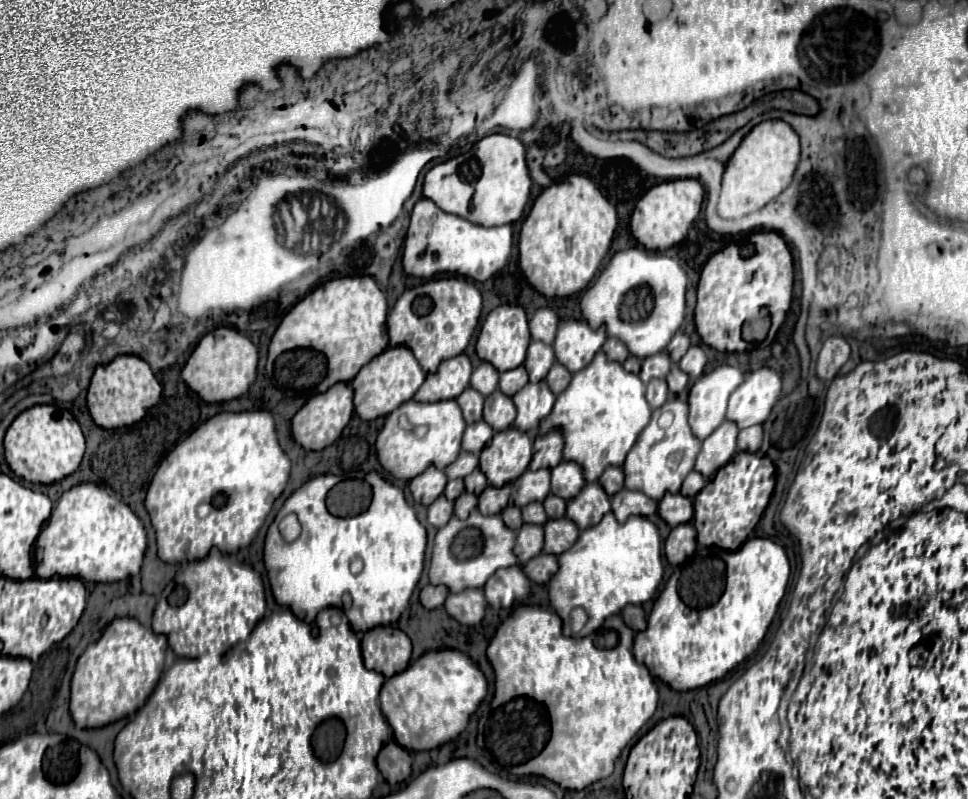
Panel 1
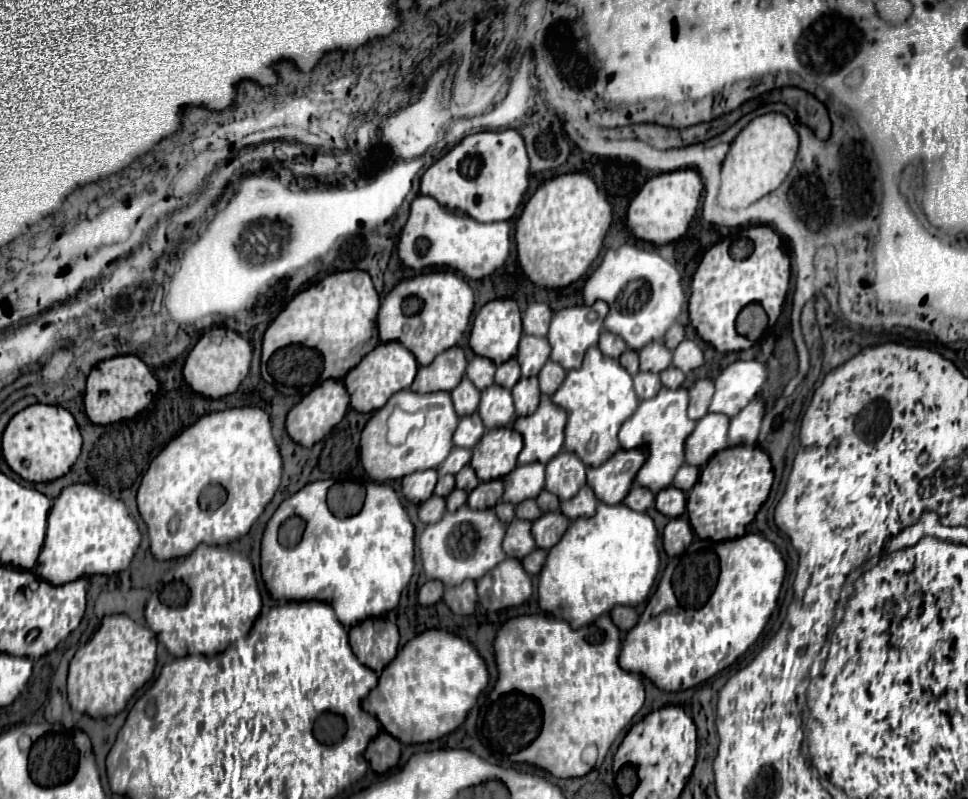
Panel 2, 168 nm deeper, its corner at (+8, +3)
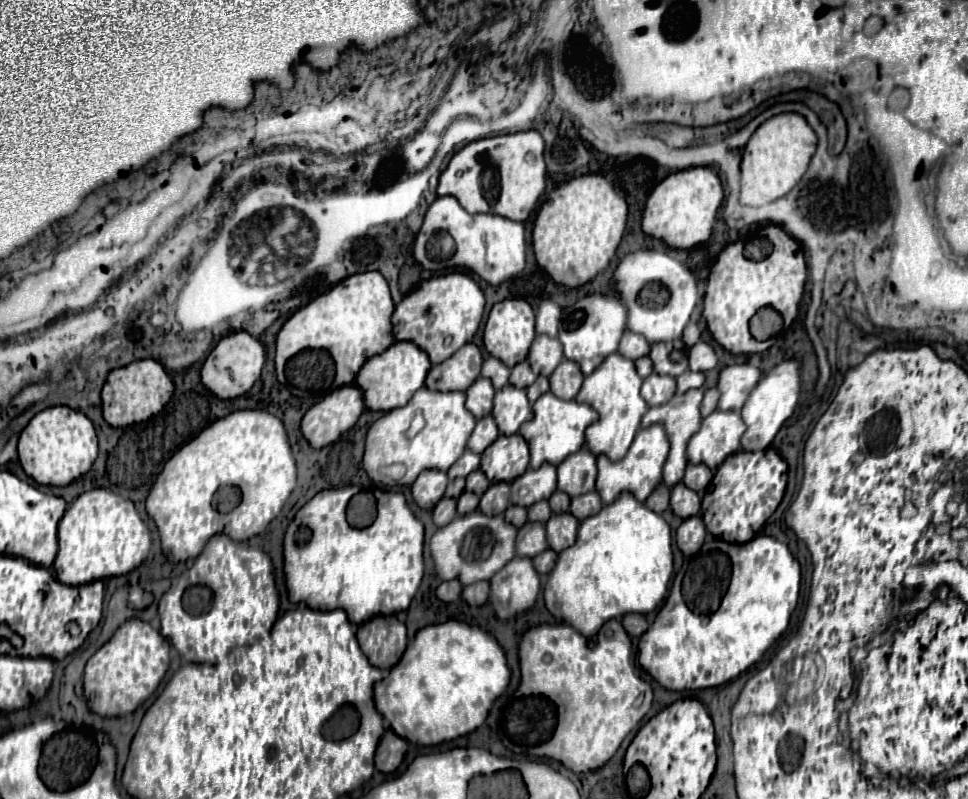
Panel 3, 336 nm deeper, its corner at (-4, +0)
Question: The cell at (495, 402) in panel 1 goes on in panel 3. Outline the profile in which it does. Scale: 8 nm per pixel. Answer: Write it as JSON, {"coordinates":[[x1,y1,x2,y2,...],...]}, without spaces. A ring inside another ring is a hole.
{"coordinates":[[506,384,502,390,498,390,494,396,492,416,500,434,516,434,522,422,530,420,532,416,532,406,526,398,526,390,514,388,512,384]]}

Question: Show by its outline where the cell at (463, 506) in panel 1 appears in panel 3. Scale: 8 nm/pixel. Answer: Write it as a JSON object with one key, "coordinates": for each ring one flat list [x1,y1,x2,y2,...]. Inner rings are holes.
{"coordinates":[[462,492,462,496,458,498,458,514,464,516,464,514,474,512,474,510,478,508,478,502,480,502,480,498,478,498,476,494,472,494,472,492]]}

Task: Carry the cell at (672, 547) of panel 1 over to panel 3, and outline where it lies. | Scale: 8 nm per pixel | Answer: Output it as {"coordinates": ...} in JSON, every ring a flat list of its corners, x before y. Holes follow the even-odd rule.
{"coordinates":[[692,516,692,518,686,518,678,526,676,544,682,550,682,554,692,556,704,544,704,536,706,536,706,526,702,524,702,518,700,516]]}

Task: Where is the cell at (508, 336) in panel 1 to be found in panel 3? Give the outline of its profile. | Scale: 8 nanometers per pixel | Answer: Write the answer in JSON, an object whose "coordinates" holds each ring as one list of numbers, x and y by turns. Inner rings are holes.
{"coordinates":[[512,298,492,306,488,322,484,326,484,346,494,358,502,360,508,368,514,368,514,364,526,360,532,340,534,340,534,312,526,300]]}

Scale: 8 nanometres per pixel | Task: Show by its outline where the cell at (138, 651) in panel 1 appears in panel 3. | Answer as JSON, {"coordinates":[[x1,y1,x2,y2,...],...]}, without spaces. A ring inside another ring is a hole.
{"coordinates":[[126,620,112,638,86,662,84,698,98,716,132,714,146,698,154,694,170,664,170,644,148,622]]}

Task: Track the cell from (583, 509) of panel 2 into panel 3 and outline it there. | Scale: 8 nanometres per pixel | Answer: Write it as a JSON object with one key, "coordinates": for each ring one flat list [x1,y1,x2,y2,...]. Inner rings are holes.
{"coordinates":[[588,492,588,494,582,494,582,496,576,496,572,498,572,504,570,504,570,512,578,518,578,520,584,520,588,516,594,516,602,510,602,500,598,496,598,492]]}

